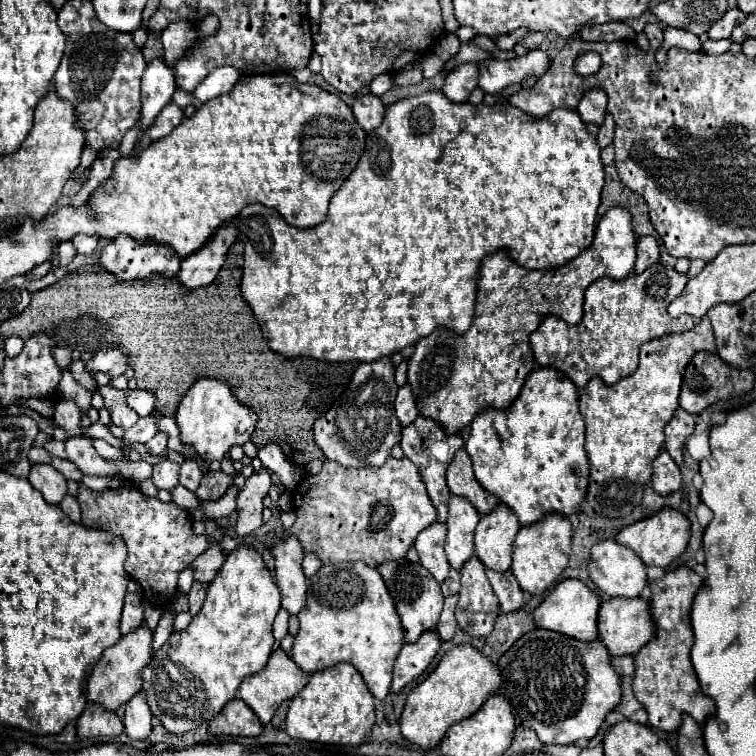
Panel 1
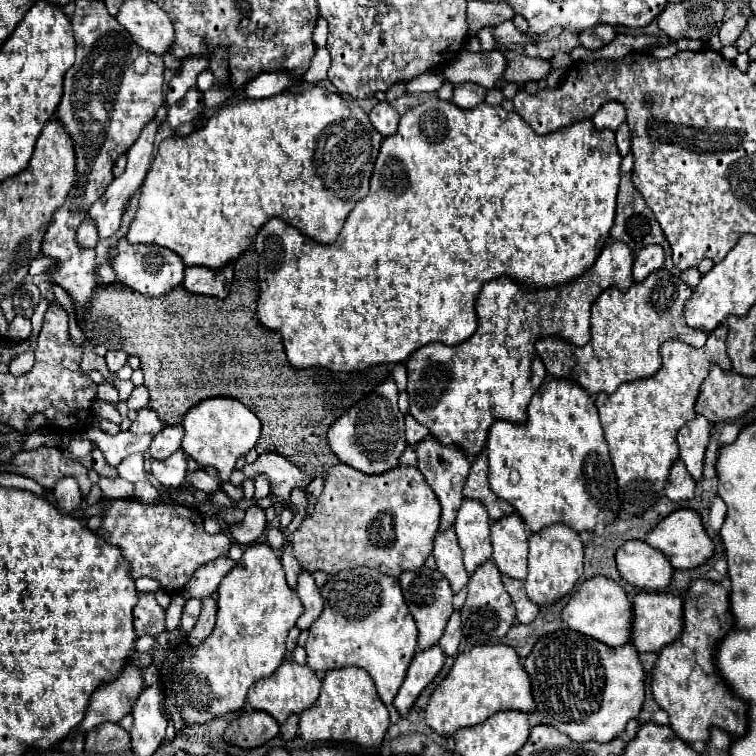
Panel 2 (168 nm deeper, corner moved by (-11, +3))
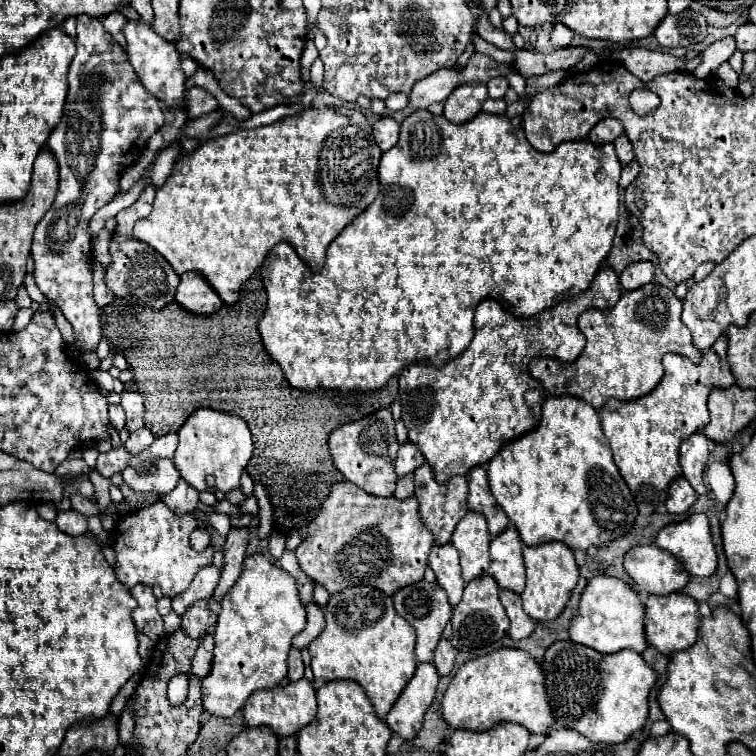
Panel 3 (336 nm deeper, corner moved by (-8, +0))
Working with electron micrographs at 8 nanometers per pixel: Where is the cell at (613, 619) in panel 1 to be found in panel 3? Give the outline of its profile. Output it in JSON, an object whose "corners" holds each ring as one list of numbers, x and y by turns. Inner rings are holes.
{"corners":[[672,593,664,597,648,597,646,601,646,639,652,647,656,647,664,655,672,655,676,651,684,651,698,639,698,627,700,627,700,609,698,601,684,593]]}

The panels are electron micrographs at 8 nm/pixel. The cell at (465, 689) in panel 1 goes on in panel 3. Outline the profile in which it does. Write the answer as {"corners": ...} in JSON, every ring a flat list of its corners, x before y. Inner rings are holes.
{"corners":[[498,649,484,657,466,661,454,675,442,699,444,719,454,729,486,731,496,723,518,723,530,733,546,735,554,717,544,691,544,671,530,653,522,649]]}

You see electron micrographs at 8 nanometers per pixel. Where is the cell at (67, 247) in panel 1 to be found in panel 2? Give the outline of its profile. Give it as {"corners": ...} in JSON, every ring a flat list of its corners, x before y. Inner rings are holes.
{"corners":[[83,220,81,222,81,226,79,226,79,230,77,230,77,234,75,234,75,240,79,242,79,246,87,246,87,248,95,248,95,244,97,244,97,230,95,230,95,226,93,226,93,222,89,222,89,220]]}

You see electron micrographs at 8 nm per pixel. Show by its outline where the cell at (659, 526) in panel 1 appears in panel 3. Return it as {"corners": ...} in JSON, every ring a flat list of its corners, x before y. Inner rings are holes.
{"corners":[[694,513,682,523,664,527,656,537,656,545,676,555,690,575,710,577,716,571,718,559,704,513]]}

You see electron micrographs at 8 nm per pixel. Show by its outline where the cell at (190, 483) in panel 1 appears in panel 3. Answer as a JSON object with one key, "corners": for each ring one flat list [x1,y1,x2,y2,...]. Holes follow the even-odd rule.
{"corners":[[180,479,176,489,162,495,160,501,166,503,176,515,186,515,186,513,192,513,196,509,196,505,198,505,198,491,192,489,186,481]]}

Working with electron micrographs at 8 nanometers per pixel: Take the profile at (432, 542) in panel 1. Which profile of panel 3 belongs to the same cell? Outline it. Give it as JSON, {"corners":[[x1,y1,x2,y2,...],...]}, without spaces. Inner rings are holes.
{"corners":[[450,543,434,545,428,557,428,565,436,573,438,585,448,593,450,605,458,605,462,599,464,579,460,575,460,561,456,549]]}

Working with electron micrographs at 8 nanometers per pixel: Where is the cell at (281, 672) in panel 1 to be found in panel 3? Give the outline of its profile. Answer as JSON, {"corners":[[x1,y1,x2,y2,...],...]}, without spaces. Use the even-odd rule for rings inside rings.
{"corners":[[300,679,286,687,274,687,268,691,256,691,248,697,244,707,244,719,248,727,270,727,278,737,296,737,300,729,310,725,316,715,316,691,310,681]]}

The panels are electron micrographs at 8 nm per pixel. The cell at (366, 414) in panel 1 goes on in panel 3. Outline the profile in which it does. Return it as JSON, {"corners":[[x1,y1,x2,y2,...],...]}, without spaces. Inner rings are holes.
{"corners":[[380,409,360,421,342,425,336,429,336,433,330,435,328,441,332,459,336,469,344,475,344,481,350,481,364,489,366,493,372,493,374,497,390,497,396,489,396,473,394,473,394,461,396,461,396,433,394,433,394,419,390,409]]}

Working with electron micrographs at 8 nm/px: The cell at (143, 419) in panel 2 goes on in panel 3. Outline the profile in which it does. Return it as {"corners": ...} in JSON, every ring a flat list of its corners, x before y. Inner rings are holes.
{"corners":[[142,427,142,429,134,431,134,433,130,433,130,437,128,437,128,441,124,443,124,447,128,449,130,455,138,455,138,453,144,451,148,445,152,445,152,441,154,441,152,431,146,429,146,427]]}

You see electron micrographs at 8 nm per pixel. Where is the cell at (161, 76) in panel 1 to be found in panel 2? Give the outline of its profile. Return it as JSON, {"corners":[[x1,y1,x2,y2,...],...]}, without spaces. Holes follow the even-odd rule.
{"corners":[[153,118,153,122,147,122,147,126,143,128,141,136,137,138,137,142,131,146,131,150,127,152,127,168,119,178,113,178,111,186,107,186,107,194,103,194,103,198,99,198,99,202,95,202,95,206,91,206,89,210,89,220,95,222,95,228,99,232,99,238,109,238,117,232,119,224,121,224,121,216,125,210,125,204,129,202,129,198,135,196,135,192,139,190,139,186,143,184,151,158,153,158,153,142,155,142,155,134,159,132,159,122]]}

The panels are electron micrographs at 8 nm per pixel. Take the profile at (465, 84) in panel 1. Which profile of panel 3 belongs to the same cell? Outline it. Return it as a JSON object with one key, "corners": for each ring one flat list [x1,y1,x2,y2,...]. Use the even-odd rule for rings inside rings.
{"corners":[[458,85,444,103,444,117,460,125,476,117,482,111,482,103,488,99,486,85]]}

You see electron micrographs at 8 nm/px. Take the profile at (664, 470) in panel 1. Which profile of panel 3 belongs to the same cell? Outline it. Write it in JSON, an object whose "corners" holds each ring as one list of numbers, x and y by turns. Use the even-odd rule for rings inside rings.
{"corners":[[678,477,676,481,670,483,668,501,666,501,668,513,680,515,680,513,688,511,694,501,696,501,696,493,694,493,694,489,690,487,690,483,684,477]]}

